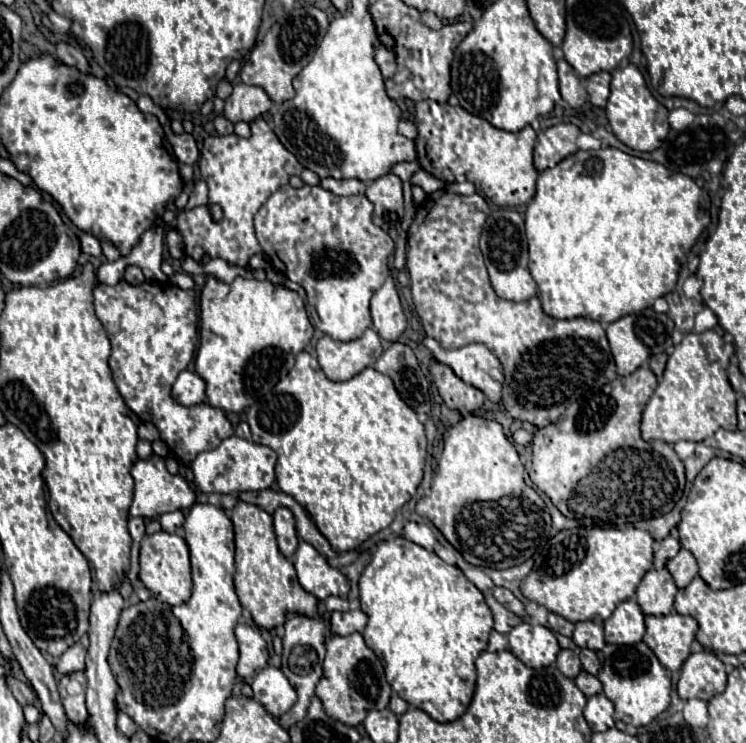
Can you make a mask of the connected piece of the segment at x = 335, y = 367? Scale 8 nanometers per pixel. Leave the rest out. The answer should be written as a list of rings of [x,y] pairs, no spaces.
[[[367,328],[361,338],[349,342],[337,342],[329,336],[323,336],[319,338],[315,350],[325,376],[333,382],[343,382],[367,366],[373,366],[381,356],[383,346],[379,334],[373,328]]]

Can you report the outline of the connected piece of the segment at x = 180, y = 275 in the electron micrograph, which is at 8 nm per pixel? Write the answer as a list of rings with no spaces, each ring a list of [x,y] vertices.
[[[176,272],[173,276],[170,277],[170,282],[179,286],[183,290],[191,290],[194,288],[194,280],[191,275],[184,272]]]

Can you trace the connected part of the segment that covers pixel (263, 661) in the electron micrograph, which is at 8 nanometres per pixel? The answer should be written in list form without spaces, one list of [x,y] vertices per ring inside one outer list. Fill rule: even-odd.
[[[237,624],[235,636],[237,636],[237,642],[239,642],[237,674],[241,678],[249,678],[257,670],[267,666],[267,662],[269,662],[267,642],[261,638],[261,634],[255,628],[251,628],[247,624]]]

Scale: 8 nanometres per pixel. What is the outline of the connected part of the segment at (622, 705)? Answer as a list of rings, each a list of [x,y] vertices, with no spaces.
[[[645,642],[633,646],[611,646],[607,644],[603,650],[597,652],[601,668],[597,678],[603,684],[603,694],[615,704],[615,718],[633,724],[633,726],[647,726],[653,718],[657,718],[671,702],[671,680],[667,670],[659,664],[657,656],[647,648]]]

